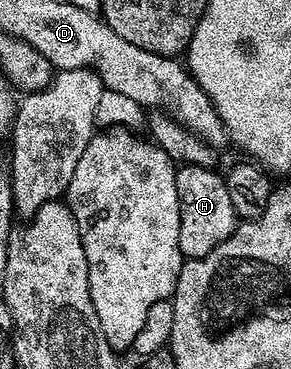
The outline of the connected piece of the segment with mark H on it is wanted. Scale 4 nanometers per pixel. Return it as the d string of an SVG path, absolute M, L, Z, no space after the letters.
M181 164L176 170L176 186L180 200L180 230L178 243L185 258L204 257L218 243L236 230L238 218L234 203L230 203L230 191L226 191L223 176L215 168L206 165Z

